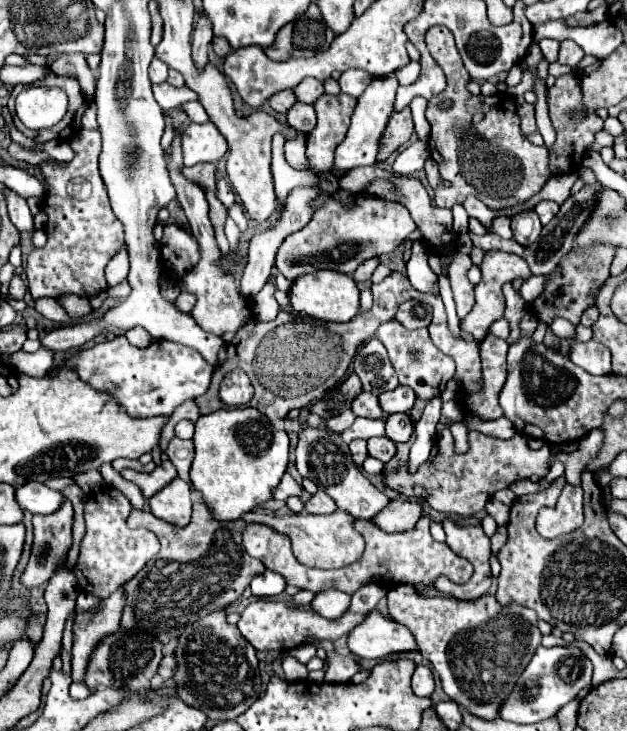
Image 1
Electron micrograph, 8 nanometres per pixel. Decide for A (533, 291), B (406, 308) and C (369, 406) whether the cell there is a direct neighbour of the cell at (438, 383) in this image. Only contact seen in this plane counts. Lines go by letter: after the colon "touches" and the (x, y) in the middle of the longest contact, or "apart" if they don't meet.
A: apart
B: touches (408, 328)
C: apart

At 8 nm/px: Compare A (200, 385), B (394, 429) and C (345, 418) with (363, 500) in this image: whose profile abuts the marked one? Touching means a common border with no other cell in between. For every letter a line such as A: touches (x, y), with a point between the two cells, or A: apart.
A: apart
B: apart
C: touches (331, 430)

